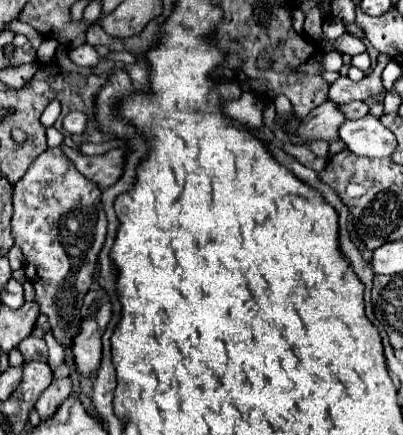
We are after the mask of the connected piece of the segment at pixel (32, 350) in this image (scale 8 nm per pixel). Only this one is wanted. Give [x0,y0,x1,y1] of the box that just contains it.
[19,336,47,362]

